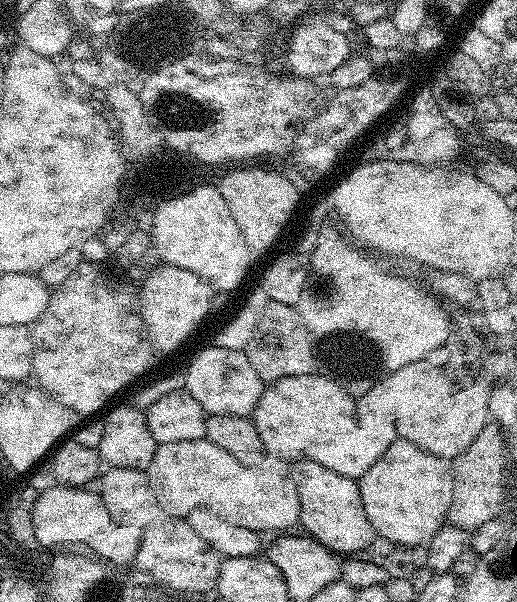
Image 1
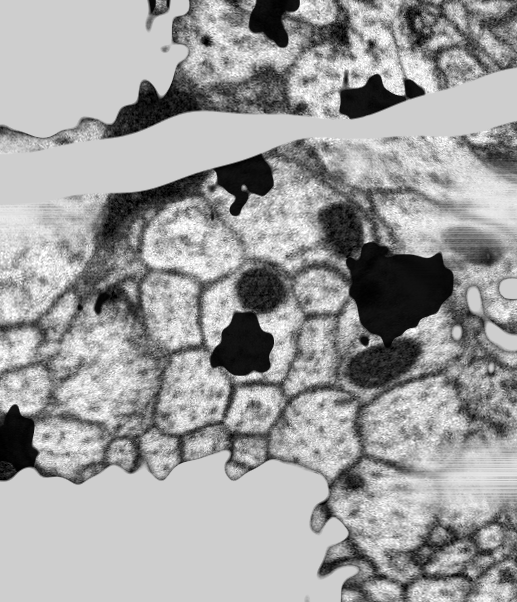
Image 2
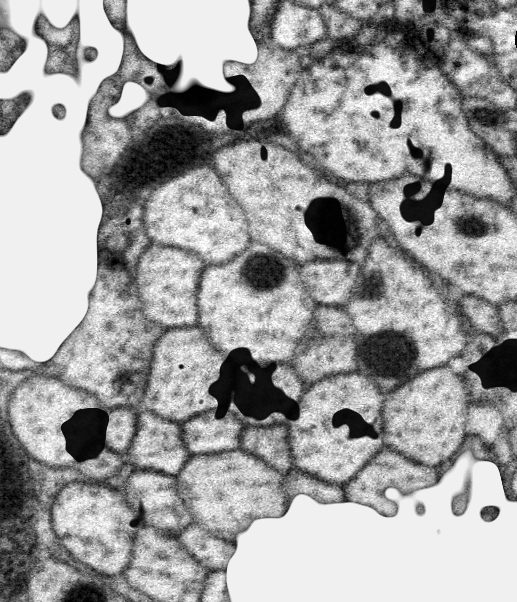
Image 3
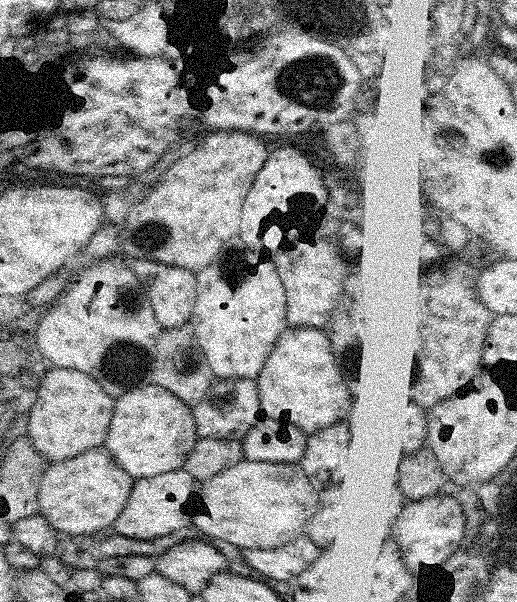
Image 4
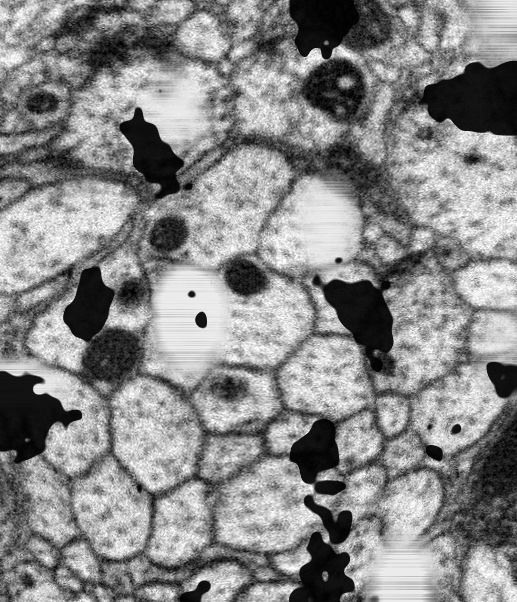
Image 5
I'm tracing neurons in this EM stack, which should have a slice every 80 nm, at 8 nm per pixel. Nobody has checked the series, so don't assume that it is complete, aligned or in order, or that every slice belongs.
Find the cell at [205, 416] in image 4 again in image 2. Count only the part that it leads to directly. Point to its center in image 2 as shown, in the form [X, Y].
[252, 410]

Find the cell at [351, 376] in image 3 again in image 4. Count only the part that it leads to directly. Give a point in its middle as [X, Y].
[165, 422]

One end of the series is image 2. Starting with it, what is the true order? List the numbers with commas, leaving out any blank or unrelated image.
2, 3, 1, 5, 4

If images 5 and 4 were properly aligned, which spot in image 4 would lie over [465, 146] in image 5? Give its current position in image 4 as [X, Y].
[489, 147]

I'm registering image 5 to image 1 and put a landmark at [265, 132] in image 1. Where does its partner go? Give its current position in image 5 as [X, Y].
[266, 102]

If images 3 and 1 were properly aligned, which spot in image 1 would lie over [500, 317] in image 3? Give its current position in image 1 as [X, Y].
[485, 299]

